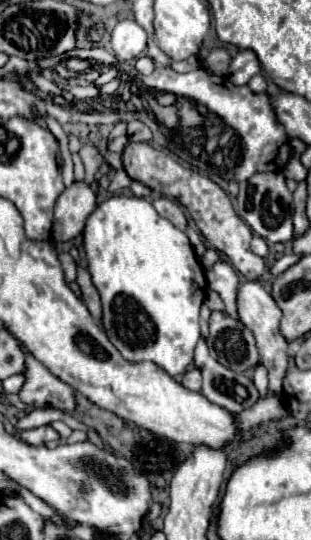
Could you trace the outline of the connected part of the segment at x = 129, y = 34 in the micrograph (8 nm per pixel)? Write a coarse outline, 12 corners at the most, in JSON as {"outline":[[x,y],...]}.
{"outline":[[120,20],[112,30],[118,60],[136,60],[148,42],[136,20]]}

